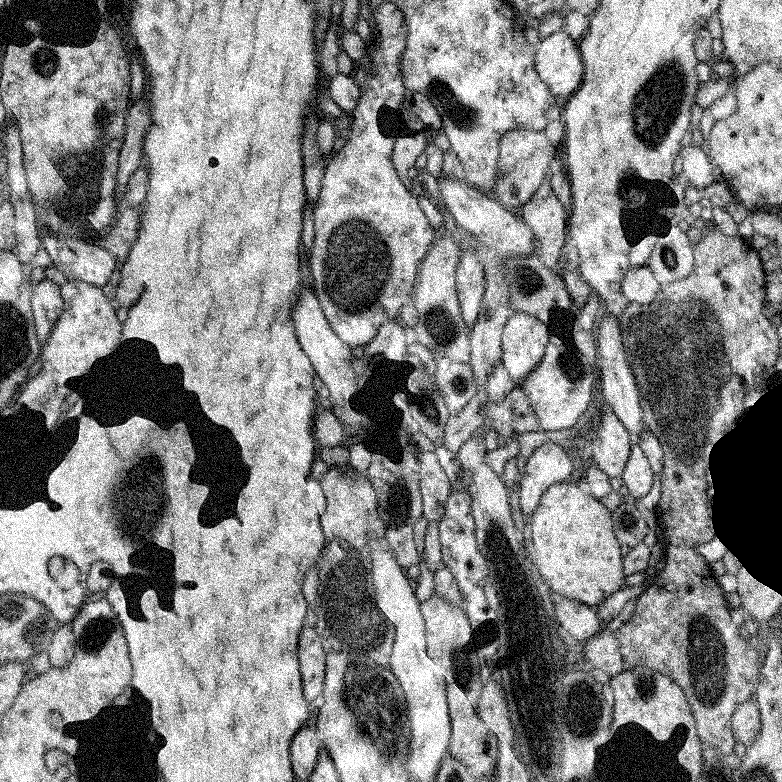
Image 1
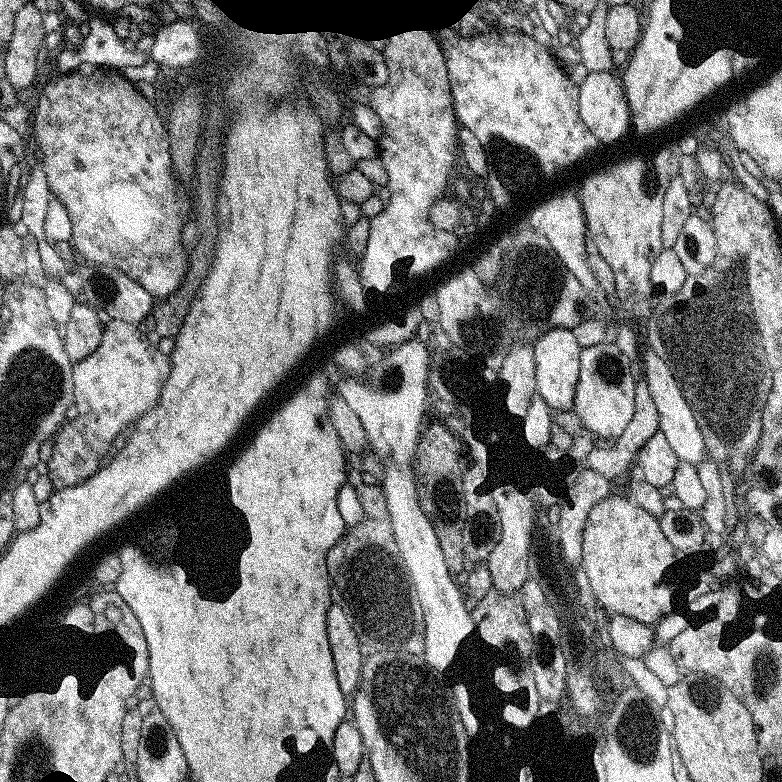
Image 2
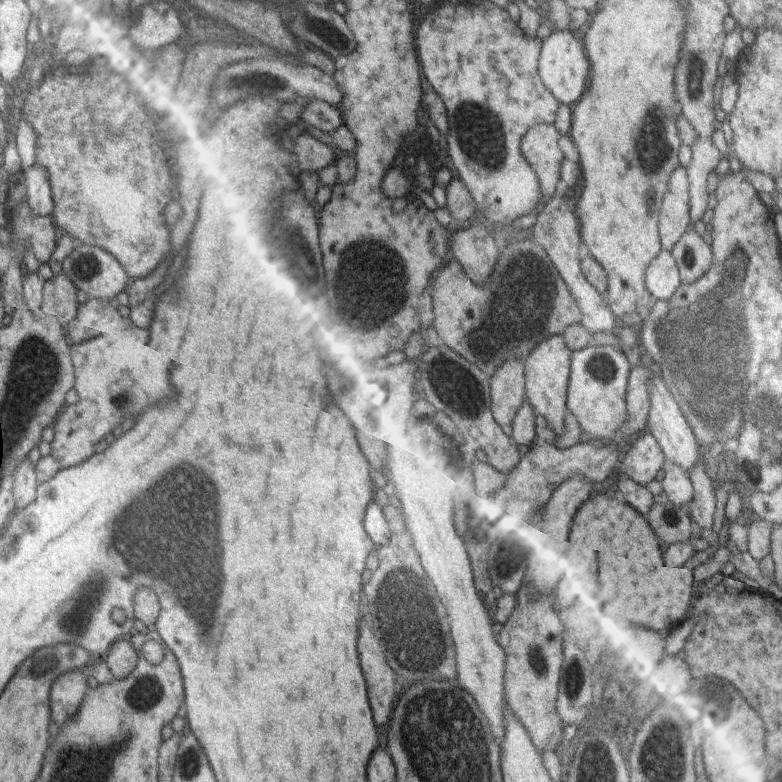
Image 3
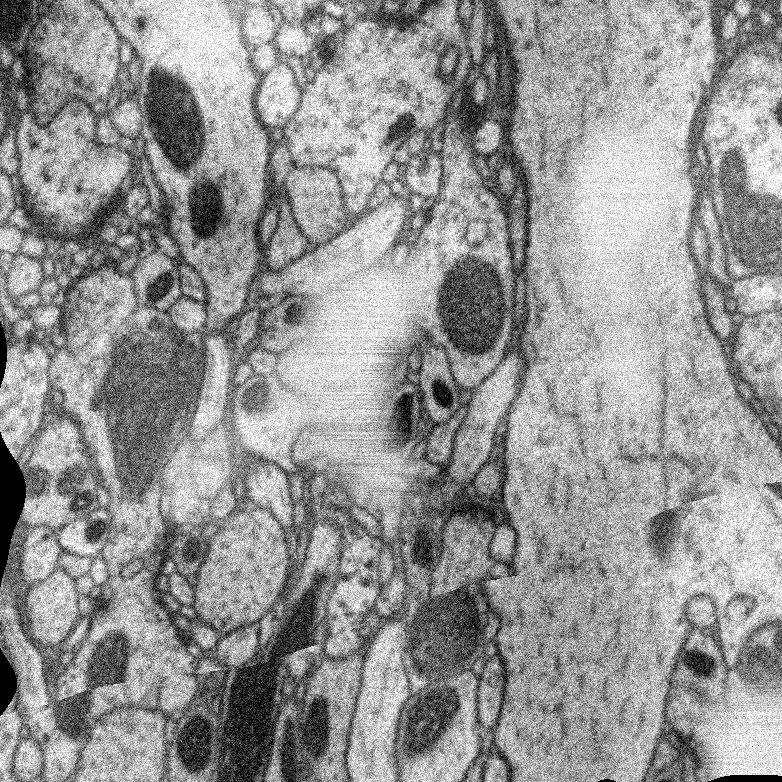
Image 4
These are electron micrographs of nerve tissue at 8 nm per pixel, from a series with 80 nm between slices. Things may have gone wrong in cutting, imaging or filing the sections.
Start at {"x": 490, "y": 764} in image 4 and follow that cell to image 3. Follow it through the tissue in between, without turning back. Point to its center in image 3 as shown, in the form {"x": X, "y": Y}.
{"x": 382, "y": 778}

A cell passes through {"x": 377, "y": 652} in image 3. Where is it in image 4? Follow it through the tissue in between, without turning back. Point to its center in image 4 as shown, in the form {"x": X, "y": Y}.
{"x": 489, "y": 694}

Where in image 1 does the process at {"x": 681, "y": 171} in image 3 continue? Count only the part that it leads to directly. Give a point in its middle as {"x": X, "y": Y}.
{"x": 640, "y": 255}

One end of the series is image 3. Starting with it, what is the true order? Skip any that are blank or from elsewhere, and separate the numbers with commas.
3, 2, 1, 4

